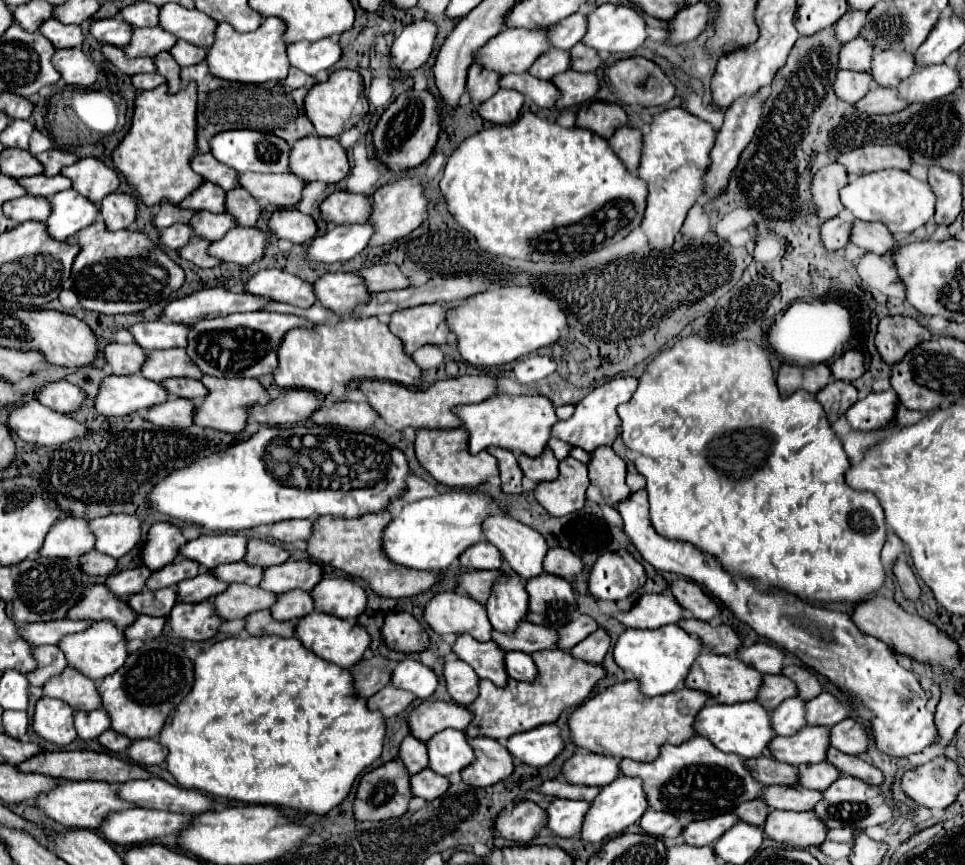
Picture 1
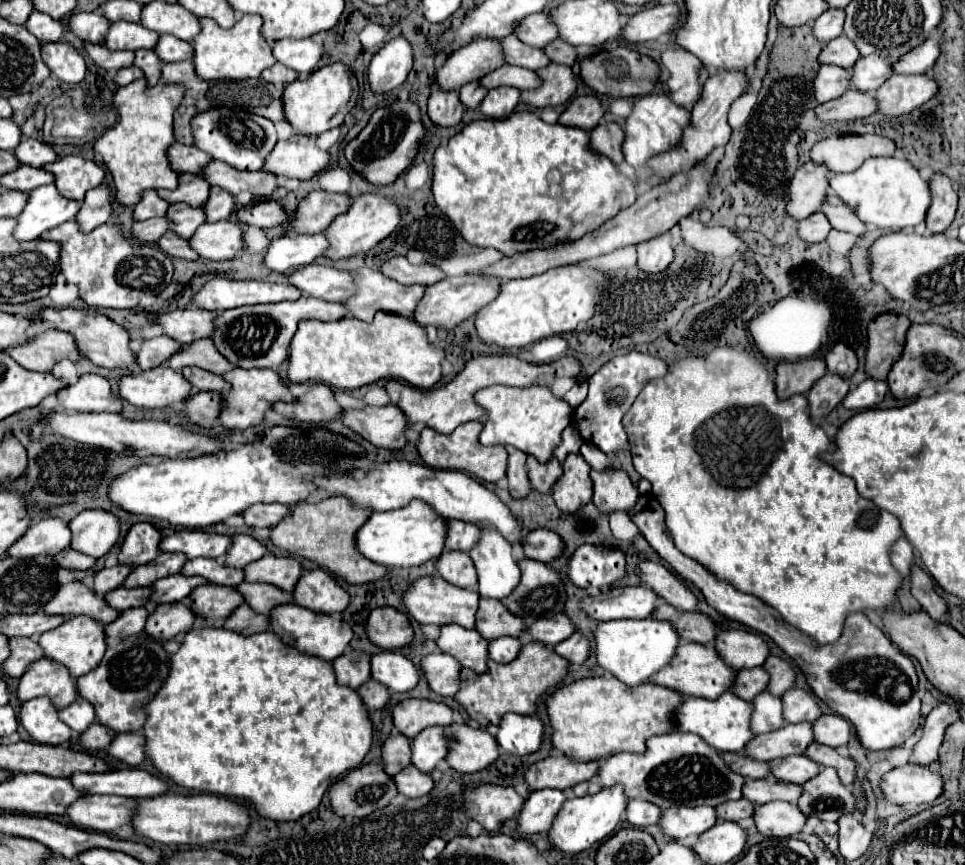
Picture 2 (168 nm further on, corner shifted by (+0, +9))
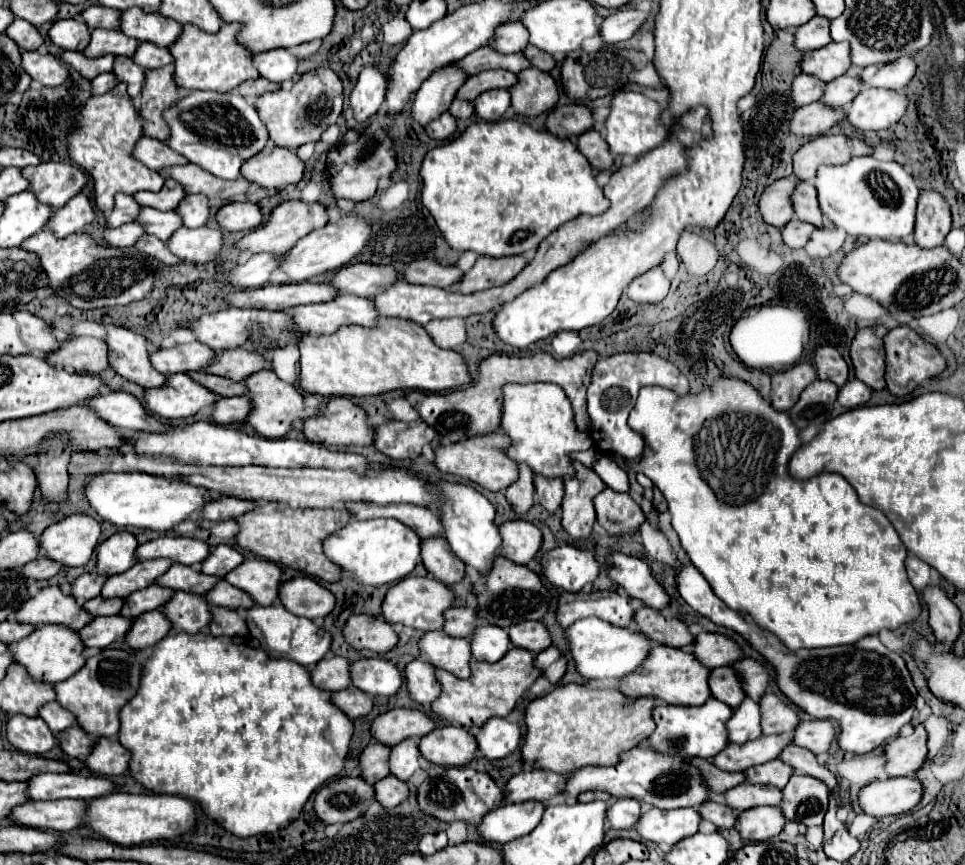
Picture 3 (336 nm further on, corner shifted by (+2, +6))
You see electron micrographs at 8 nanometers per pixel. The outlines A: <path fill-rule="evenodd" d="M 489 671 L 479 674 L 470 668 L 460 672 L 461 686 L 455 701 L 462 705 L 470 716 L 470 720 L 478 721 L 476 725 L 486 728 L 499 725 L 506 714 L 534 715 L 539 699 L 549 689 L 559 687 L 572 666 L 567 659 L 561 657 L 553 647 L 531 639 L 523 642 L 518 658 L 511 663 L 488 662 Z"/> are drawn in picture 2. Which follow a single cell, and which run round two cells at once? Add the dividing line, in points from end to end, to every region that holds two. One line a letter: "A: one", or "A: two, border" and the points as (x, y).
A: one

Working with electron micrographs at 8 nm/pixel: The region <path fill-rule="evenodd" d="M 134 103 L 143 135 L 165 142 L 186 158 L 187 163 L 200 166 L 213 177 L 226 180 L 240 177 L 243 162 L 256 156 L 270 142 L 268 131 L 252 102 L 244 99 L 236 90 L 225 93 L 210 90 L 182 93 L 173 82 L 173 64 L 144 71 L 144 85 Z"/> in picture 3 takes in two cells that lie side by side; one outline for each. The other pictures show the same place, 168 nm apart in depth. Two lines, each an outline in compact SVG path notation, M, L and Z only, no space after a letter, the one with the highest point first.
M173 64L144 71L141 94L134 100L143 135L161 142L167 141L169 129L164 123L163 110L177 102L181 95L182 92L173 82Z
M210 90L184 92L177 102L163 110L163 119L168 126L166 145L175 150L187 163L200 166L205 173L226 180L240 177L243 162L264 149L270 142L256 107L237 93Z

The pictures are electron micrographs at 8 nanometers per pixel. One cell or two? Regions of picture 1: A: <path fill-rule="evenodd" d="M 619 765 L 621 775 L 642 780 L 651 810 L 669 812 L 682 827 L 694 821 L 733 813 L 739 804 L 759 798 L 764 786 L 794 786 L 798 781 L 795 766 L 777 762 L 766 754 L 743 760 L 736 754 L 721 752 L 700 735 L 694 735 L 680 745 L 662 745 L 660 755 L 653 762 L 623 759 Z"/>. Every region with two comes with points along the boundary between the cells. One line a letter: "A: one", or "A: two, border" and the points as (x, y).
A: two, border (743, 760), (745, 769), (763, 786)

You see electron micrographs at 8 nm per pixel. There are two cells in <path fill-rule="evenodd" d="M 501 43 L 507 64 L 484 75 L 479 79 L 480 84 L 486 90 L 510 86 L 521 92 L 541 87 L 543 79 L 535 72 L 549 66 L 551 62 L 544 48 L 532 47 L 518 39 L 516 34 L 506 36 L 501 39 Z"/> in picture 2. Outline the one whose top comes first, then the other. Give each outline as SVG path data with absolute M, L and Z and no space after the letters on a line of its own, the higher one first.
M516 34L501 39L501 43L507 64L524 67L524 69L536 72L549 66L551 62L549 55L544 52L544 48L532 47L518 39Z
M510 64L502 65L499 69L491 71L479 80L480 84L486 87L486 90L501 86L510 86L521 92L538 89L543 82L543 79L538 76L538 73Z

